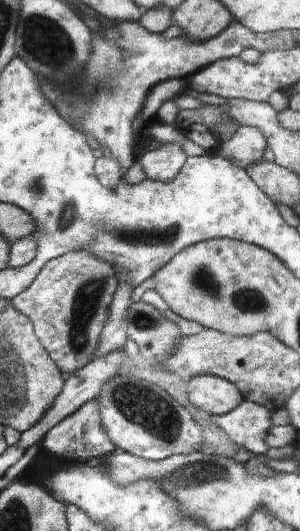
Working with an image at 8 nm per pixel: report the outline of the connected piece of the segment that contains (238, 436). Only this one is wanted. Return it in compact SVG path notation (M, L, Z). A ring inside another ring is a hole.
M241 401L232 411L227 414L211 417L220 429L226 432L229 440L235 442L237 446L244 448L247 452L265 456L265 452L269 450L270 446L266 443L266 436L273 425L271 420L272 411L266 406L258 405L253 401Z

